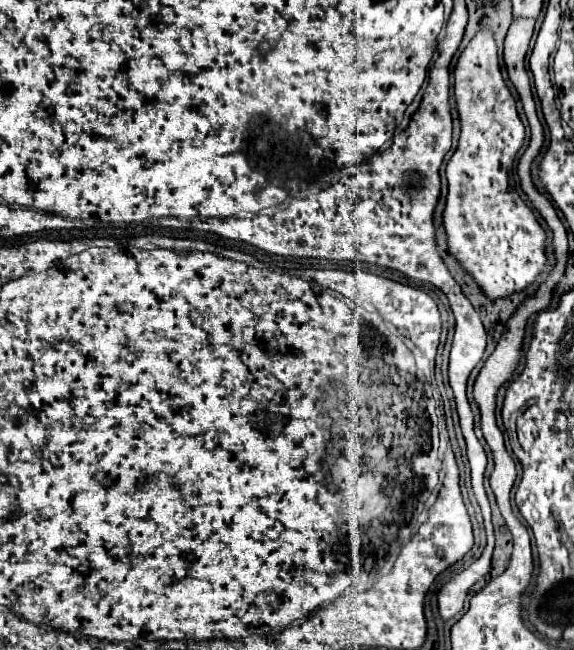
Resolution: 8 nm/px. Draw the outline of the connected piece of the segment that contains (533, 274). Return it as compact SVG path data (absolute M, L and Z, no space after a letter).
M479 29L473 41L463 49L455 67L455 95L461 119L459 147L447 163L449 195L443 211L443 227L447 235L447 251L475 279L487 299L507 299L529 287L545 269L547 233L539 225L535 213L513 188L509 189L509 172L517 151L525 143L525 127L517 115L515 99L505 85L497 59L497 45L491 29Z

